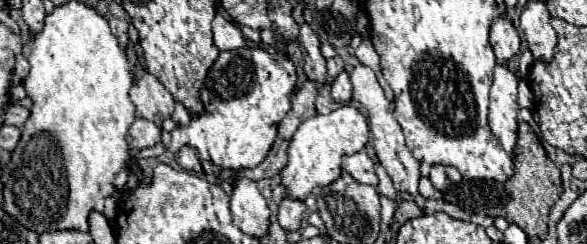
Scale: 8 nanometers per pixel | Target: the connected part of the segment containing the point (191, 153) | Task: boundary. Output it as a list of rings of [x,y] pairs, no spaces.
[[[185,145],[185,147],[181,147],[181,149],[177,151],[175,161],[177,161],[183,169],[187,169],[187,171],[195,171],[195,173],[201,173],[201,171],[203,171],[201,161],[199,161],[199,157],[197,157],[197,151],[195,151],[193,147],[189,147],[189,145]]]

